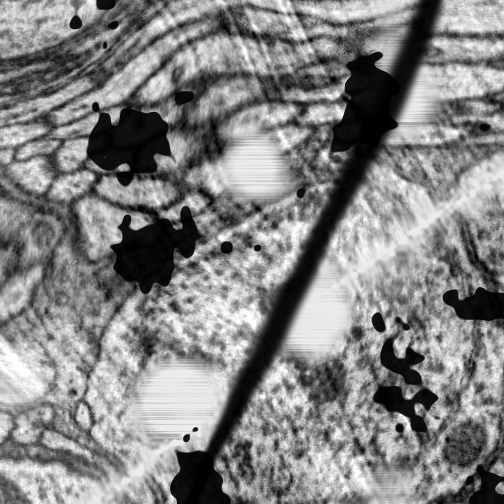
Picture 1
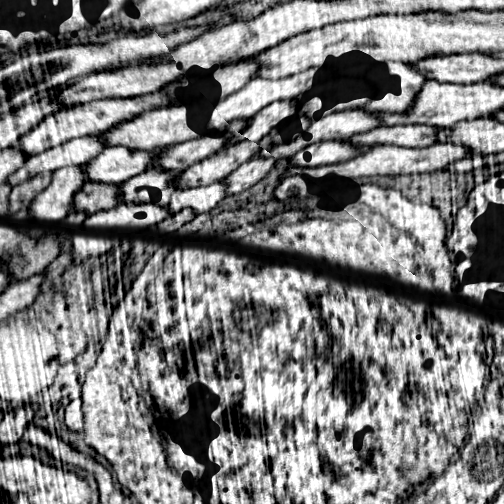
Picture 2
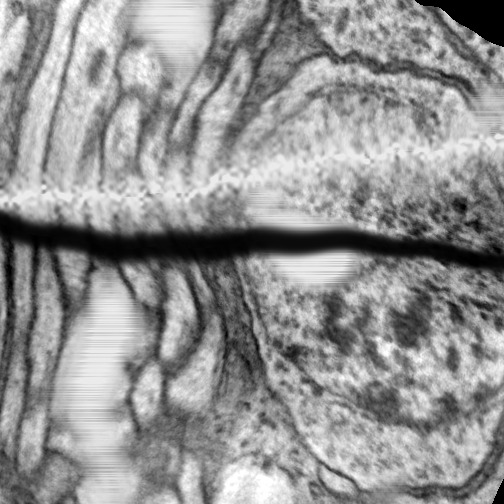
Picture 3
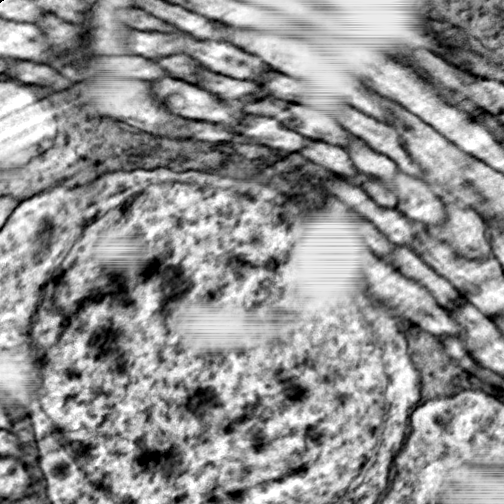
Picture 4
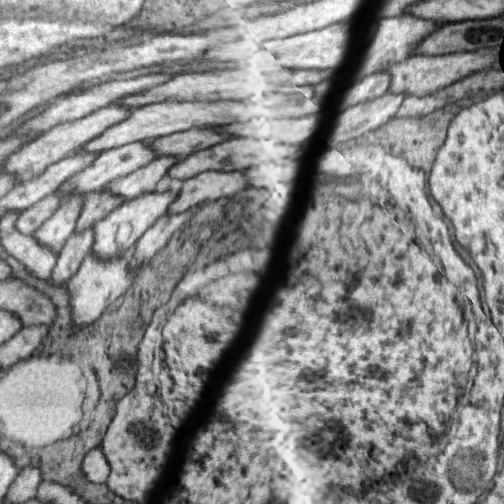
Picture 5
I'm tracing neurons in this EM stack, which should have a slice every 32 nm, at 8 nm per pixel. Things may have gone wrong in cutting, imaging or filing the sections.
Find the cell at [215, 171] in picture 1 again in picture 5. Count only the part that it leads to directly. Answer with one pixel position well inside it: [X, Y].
[210, 185]

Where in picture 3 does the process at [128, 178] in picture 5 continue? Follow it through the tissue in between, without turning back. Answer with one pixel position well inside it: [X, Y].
[144, 278]

